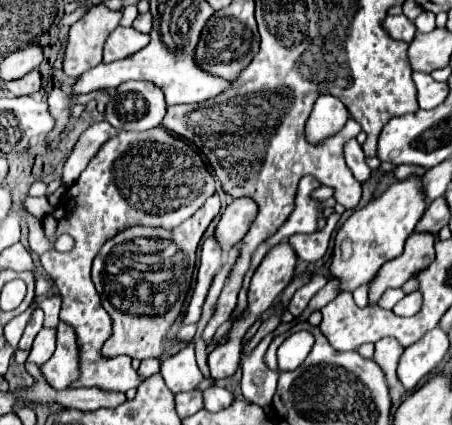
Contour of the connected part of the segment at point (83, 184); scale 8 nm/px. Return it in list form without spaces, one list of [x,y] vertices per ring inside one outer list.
[[[161,126],[147,132],[121,130],[115,138],[107,140],[99,148],[99,152],[81,172],[79,180],[67,188],[59,202],[63,216],[57,220],[57,208],[45,216],[43,228],[49,242],[55,244],[61,234],[69,234],[75,240],[71,252],[57,252],[51,248],[41,256],[47,276],[53,280],[61,296],[61,320],[75,328],[81,348],[81,378],[73,382],[71,388],[97,386],[103,390],[127,392],[129,388],[137,388],[141,384],[141,378],[137,370],[133,370],[129,356],[107,358],[101,354],[103,342],[111,336],[111,316],[101,306],[101,298],[91,282],[91,264],[99,248],[123,228],[177,228],[213,194],[213,176],[203,164],[199,152],[193,150],[185,140],[171,136]]]

